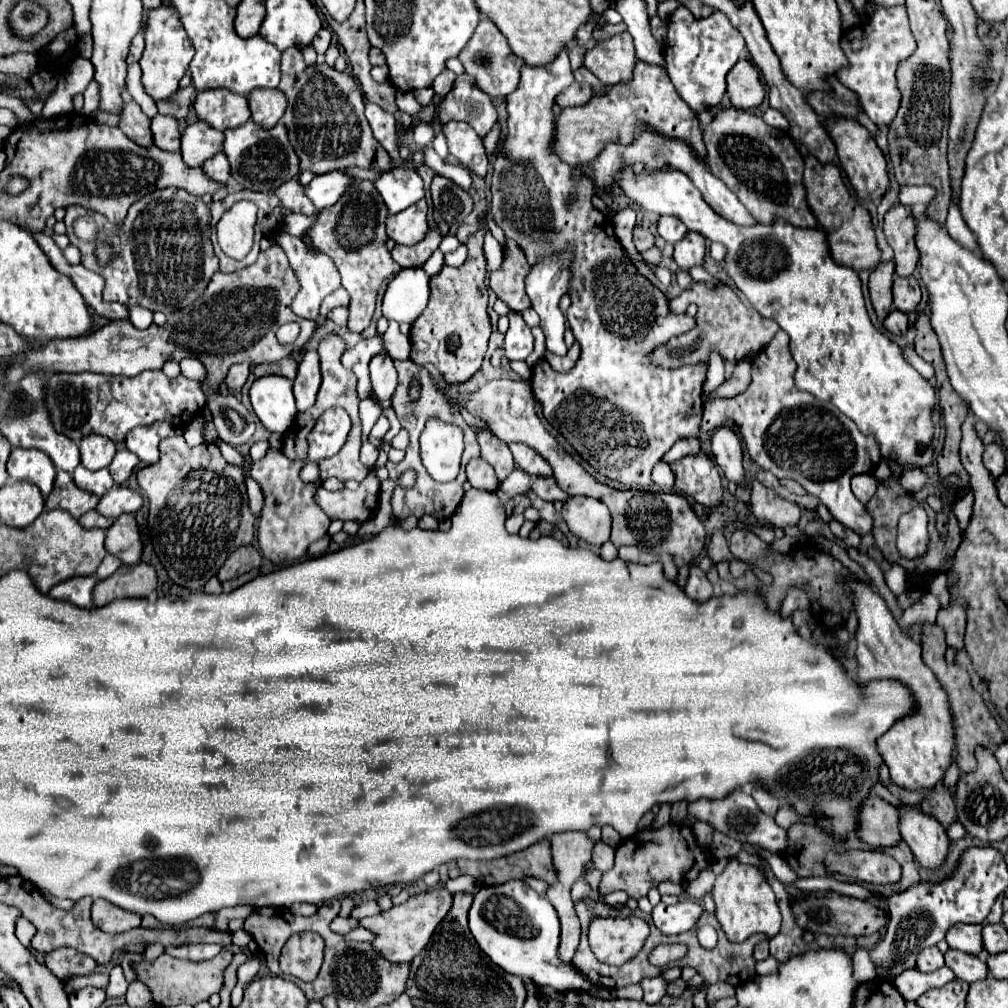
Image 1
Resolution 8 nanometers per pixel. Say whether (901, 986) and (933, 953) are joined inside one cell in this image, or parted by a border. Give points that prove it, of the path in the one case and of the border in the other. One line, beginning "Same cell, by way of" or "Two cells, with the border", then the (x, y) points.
Two cells, with the border (915, 967), (918, 970), (920, 970), (920, 972), (930, 973), (939, 970), (940, 968), (942, 968), (942, 966), (945, 965)

